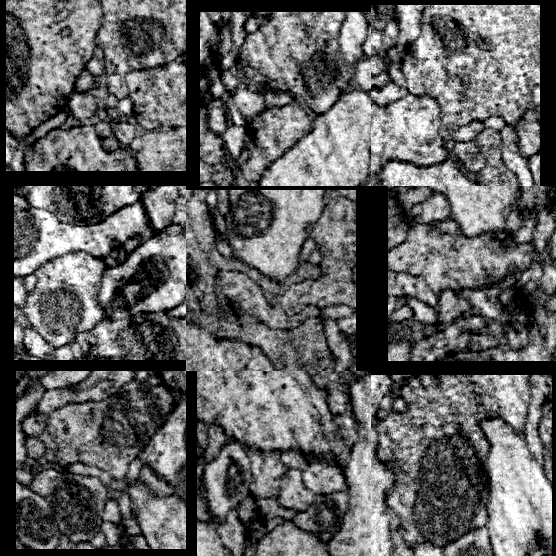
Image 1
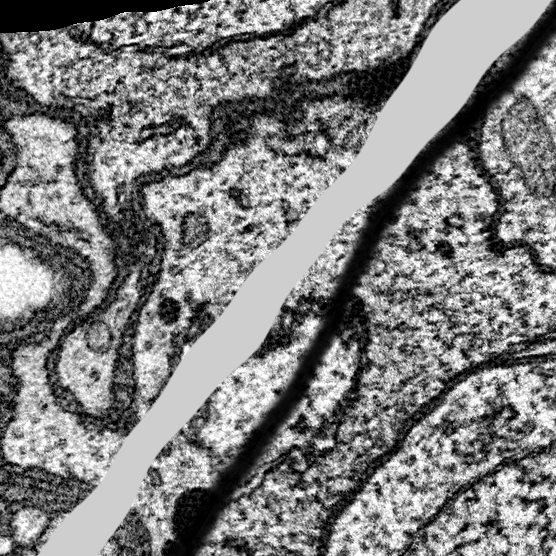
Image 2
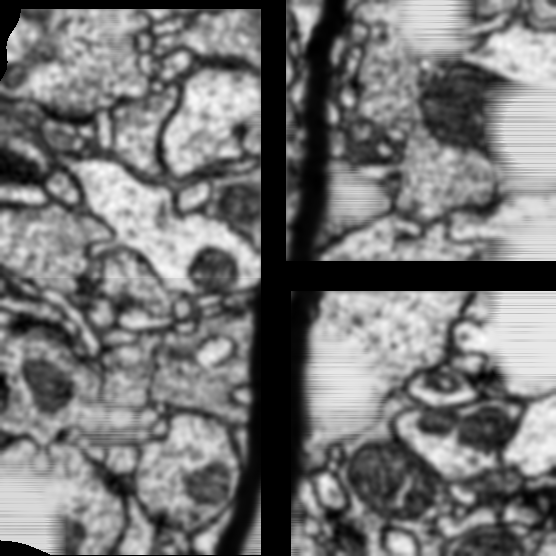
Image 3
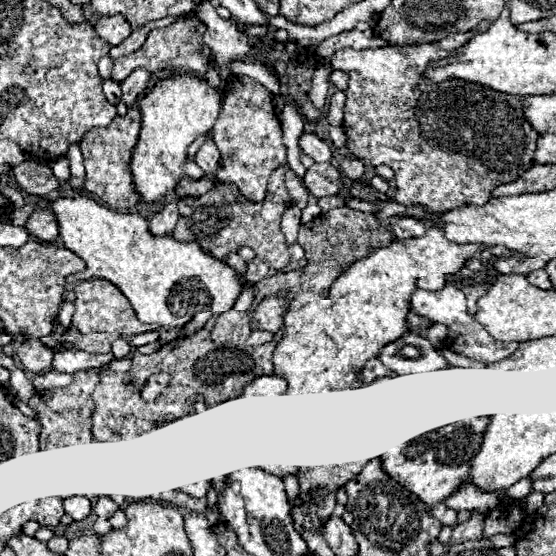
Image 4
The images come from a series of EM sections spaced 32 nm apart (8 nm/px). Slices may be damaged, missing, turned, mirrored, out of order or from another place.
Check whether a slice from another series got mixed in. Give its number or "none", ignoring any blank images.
2

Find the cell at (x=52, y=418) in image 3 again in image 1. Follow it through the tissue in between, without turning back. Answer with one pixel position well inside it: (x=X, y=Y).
(x=147, y=21)

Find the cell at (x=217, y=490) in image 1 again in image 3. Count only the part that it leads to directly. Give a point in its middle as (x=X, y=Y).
(x=443, y=386)

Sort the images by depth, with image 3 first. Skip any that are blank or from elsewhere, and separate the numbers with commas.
3, 4, 1

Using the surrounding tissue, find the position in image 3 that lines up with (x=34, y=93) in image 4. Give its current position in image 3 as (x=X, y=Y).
(x=63, y=55)

